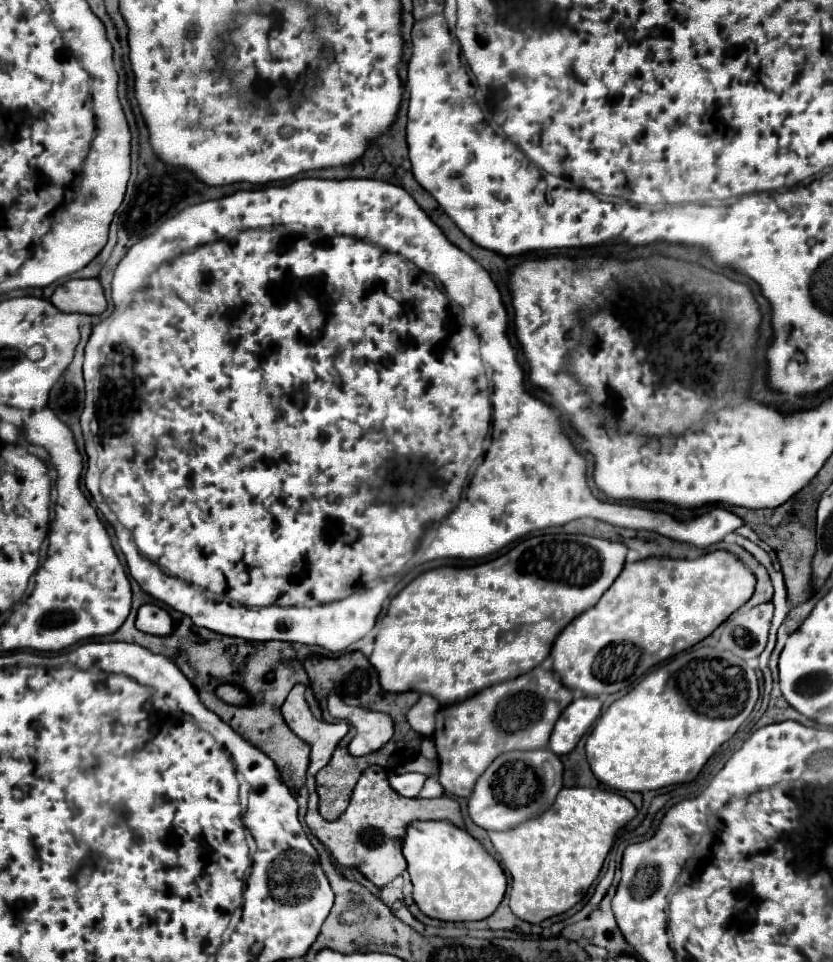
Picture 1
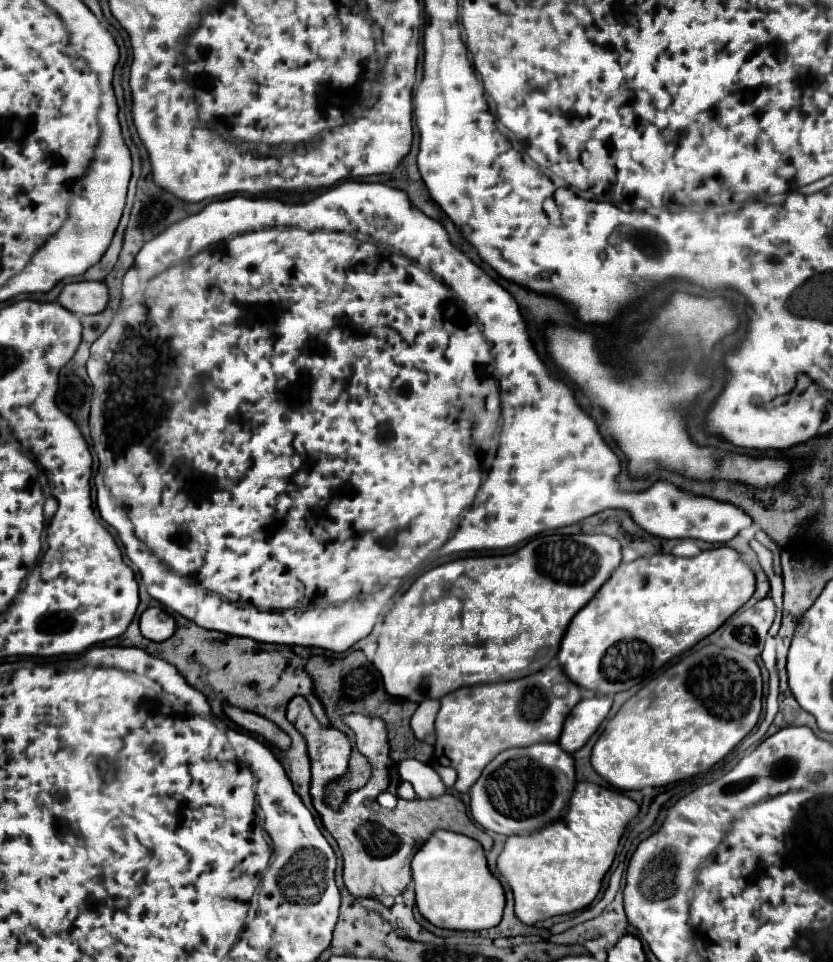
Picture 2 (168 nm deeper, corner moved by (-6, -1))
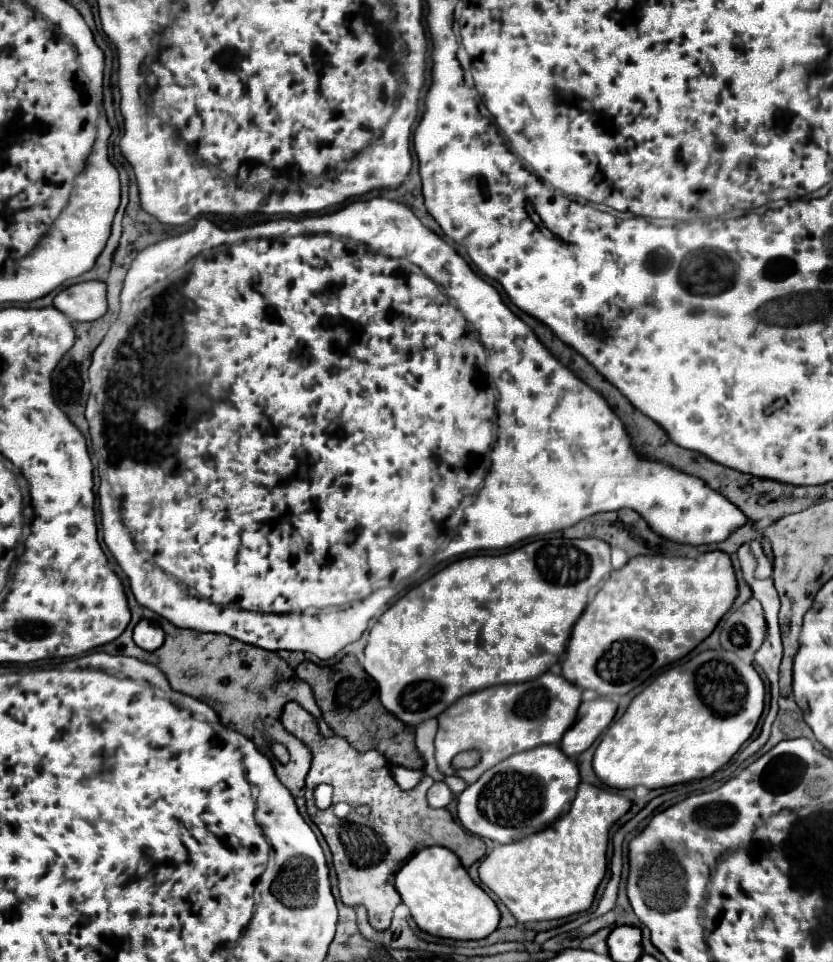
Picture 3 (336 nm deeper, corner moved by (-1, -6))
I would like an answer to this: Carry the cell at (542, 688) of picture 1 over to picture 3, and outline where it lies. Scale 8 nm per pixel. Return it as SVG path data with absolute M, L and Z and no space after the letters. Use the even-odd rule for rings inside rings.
M544 673L538 679L518 683L518 685L496 685L484 691L476 691L466 695L456 703L456 707L448 707L438 717L438 733L436 733L436 763L444 775L462 777L468 785L478 781L480 775L500 761L508 759L512 753L528 751L546 743L560 743L564 731L574 723L576 711L582 701L582 689L568 683L562 675ZM468 749L478 749L482 753L482 761L472 769L452 769L452 759Z

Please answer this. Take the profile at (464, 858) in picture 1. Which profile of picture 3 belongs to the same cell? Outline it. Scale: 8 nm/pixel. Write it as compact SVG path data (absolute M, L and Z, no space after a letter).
M428 847L412 855L396 873L394 887L416 925L434 937L458 941L484 939L498 927L500 911L496 903L470 879L460 859L446 847Z

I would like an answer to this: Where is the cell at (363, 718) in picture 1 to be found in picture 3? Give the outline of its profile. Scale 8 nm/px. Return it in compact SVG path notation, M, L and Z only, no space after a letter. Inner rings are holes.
M290 701L284 705L284 711L280 715L280 723L288 733L298 737L312 753L312 765L306 775L306 807L310 819L318 825L322 831L330 851L332 851L332 865L338 875L338 889L340 899L348 907L362 905L368 911L368 921L374 929L384 931L390 927L392 911L400 903L400 895L394 889L394 875L400 869L402 861L420 851L422 847L440 845L448 847L456 855L460 855L462 865L468 869L474 861L484 857L486 845L480 837L466 833L450 815L446 809L432 809L426 803L426 791L434 783L432 777L424 775L420 783L410 789L402 791L398 783L390 777L388 761L378 751L366 751L360 753L352 745L348 745L342 737L324 737L318 731L318 725L314 717L302 709L298 703ZM320 783L328 783L334 787L332 805L336 803L348 803L354 809L360 805L370 807L368 815L358 815L356 811L348 817L380 817L380 821L372 823L372 829L358 831L356 825L348 825L340 817L334 815L334 807L320 811L314 805L314 789Z

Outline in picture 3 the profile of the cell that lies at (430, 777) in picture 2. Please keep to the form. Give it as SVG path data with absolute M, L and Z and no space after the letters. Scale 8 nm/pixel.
M434 783L430 789L428 789L428 805L434 807L434 809L442 809L442 807L448 807L452 803L454 795L452 791L448 789L446 783Z

